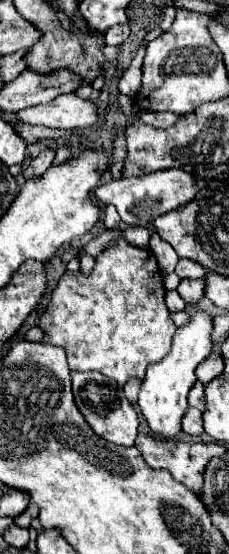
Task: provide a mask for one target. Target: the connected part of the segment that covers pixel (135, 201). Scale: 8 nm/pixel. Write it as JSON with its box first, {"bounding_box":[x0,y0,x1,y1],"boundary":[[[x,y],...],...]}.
{"bounding_box":[94,169,204,227],"boundary":[[[164,169],[164,171],[156,171],[152,175],[144,175],[144,177],[124,177],[118,181],[104,183],[94,191],[94,195],[100,203],[114,205],[126,225],[148,227],[152,223],[152,219],[156,219],[158,215],[190,203],[194,199],[194,195],[198,193],[198,189],[202,187],[202,183],[204,181],[198,179],[194,173],[186,173],[180,169]]]}

